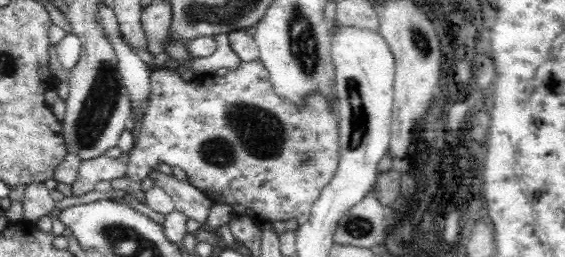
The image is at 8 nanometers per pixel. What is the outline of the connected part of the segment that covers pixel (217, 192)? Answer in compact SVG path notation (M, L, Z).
M255 59L251 63L242 62L237 69L229 70L225 76L218 76L212 73L211 75L197 77L191 81L183 80L177 70L159 67L150 75L150 88L149 107L147 113L145 113L145 117L143 117L143 125L140 129L138 143L130 151L124 177L128 177L131 181L141 183L145 177L149 177L149 173L152 172L153 168L156 168L158 163L165 163L169 167L179 167L181 171L185 171L188 176L188 179L185 181L199 188L204 194L207 194L207 197L211 199L213 204L220 201L231 205L235 216L253 218L262 224L267 223L267 221L273 223L276 221L284 222L289 219L295 219L299 227L306 221L309 221L312 205L320 196L321 190L336 174L340 160L340 146L338 145L339 115L337 114L336 105L328 105L328 101L324 97L321 97L321 101L315 101L315 95L313 93L310 94L311 97L305 95L305 105L294 105L288 99L281 99L274 92L268 72L264 68L264 65L262 65L260 59Z

